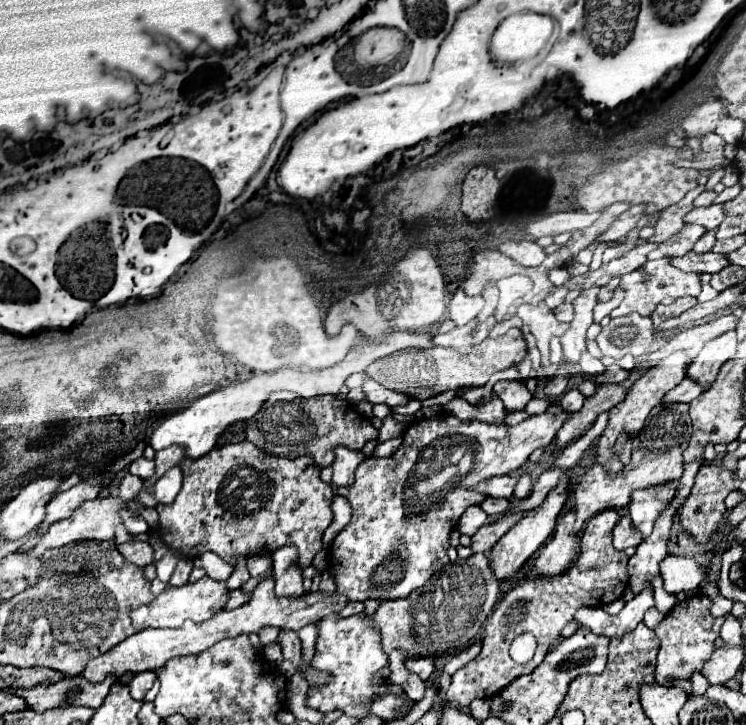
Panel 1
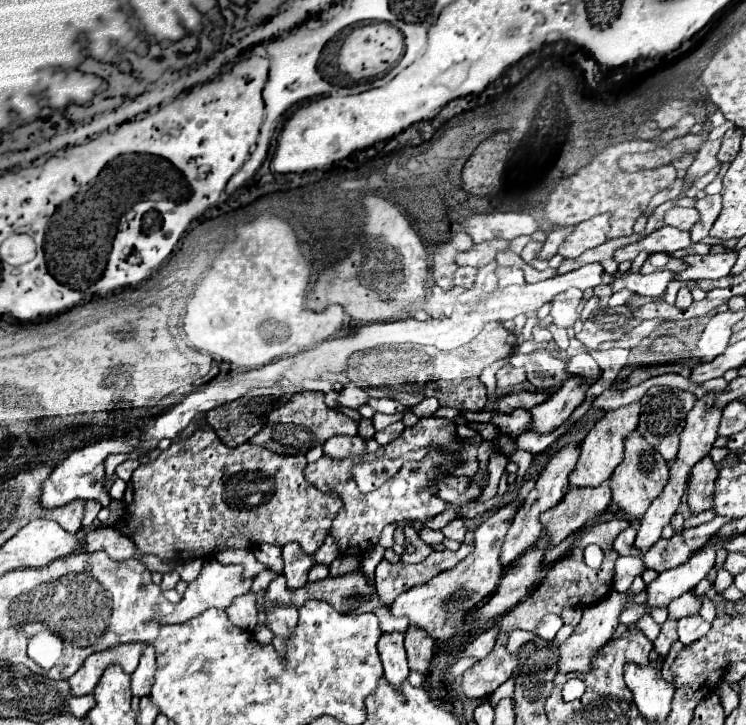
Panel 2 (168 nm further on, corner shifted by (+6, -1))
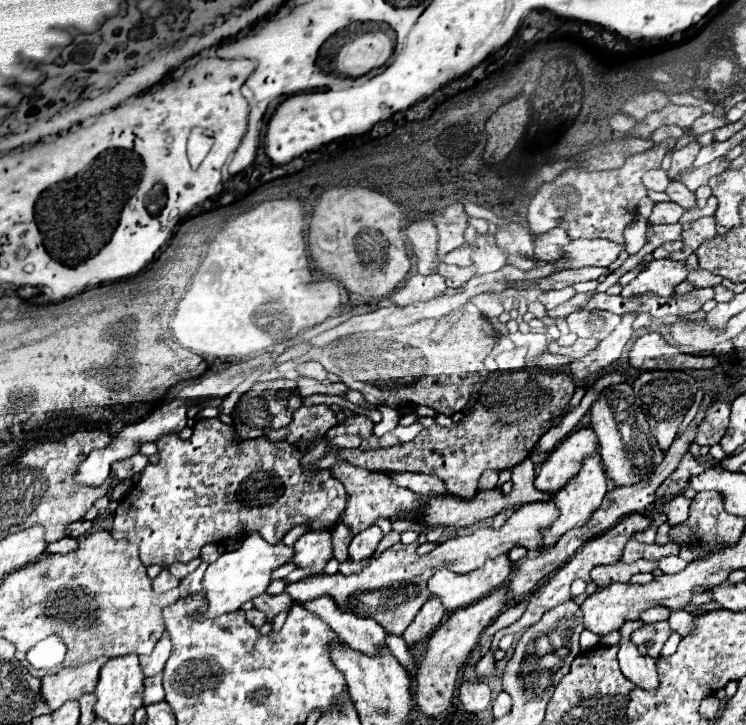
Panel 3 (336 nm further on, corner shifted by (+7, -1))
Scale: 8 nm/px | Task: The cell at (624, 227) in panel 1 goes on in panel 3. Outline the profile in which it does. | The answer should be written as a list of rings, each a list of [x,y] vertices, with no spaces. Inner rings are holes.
[[[562,228],[540,234],[536,238],[536,258],[542,258],[544,262],[554,262],[562,256],[562,248],[568,244],[570,244],[570,236]]]

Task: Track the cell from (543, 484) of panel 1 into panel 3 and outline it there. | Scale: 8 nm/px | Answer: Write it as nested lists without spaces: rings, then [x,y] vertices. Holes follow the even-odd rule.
[[[501,554],[494,559],[488,559],[482,568],[468,574],[438,570],[428,580],[430,598],[440,598],[446,612],[470,606],[508,580],[511,564],[508,555]]]

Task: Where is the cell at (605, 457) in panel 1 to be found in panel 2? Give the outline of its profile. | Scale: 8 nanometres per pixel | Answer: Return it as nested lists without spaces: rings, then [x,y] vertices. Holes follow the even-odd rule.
[[[639,402],[607,412],[593,426],[593,430],[587,434],[587,438],[581,442],[581,456],[579,456],[579,462],[577,462],[575,470],[569,474],[569,486],[571,488],[587,488],[587,486],[597,488],[605,480],[609,480],[613,470],[623,460],[623,440],[629,432],[635,430],[637,420],[639,420]]]

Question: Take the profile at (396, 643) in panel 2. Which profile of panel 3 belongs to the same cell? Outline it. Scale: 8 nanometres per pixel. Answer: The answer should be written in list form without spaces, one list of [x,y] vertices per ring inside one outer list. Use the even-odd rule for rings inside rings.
[[[320,596],[312,602],[304,604],[310,612],[324,618],[324,622],[340,636],[344,644],[354,650],[360,650],[368,656],[376,656],[386,648],[388,632],[368,618],[358,618],[354,614],[336,610],[336,604],[328,596]]]

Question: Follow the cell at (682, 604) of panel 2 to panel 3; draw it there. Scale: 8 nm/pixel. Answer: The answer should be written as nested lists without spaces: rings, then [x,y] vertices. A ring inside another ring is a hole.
[[[666,606],[664,608],[650,608],[650,610],[640,614],[640,620],[646,622],[646,624],[654,624],[654,622],[660,622],[660,620],[668,620],[670,614],[672,612]]]

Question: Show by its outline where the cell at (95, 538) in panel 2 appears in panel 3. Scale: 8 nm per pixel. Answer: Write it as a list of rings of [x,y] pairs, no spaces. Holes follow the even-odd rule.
[[[66,536],[66,538],[58,540],[58,542],[52,542],[52,544],[48,546],[48,552],[60,552],[60,554],[72,552],[72,550],[78,550],[78,544],[80,544],[80,538],[70,538],[70,536]]]

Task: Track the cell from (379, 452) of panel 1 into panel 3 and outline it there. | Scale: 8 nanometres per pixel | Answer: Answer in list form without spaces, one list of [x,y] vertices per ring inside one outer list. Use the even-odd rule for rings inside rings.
[[[360,414],[360,416],[352,416],[352,418],[348,418],[346,422],[330,428],[330,430],[326,432],[326,438],[332,440],[332,438],[342,436],[342,434],[356,434],[356,436],[360,436],[362,440],[366,440],[366,438],[372,436],[372,428],[374,428],[374,422],[372,422],[368,416]]]

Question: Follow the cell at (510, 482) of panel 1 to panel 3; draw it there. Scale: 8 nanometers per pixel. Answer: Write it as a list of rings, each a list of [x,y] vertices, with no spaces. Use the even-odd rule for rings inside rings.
[[[404,472],[404,474],[390,474],[394,478],[394,482],[398,486],[404,486],[416,494],[422,494],[422,496],[430,496],[430,494],[438,494],[438,496],[444,496],[448,494],[444,482],[440,478],[434,478],[432,474],[412,474],[412,472]]]

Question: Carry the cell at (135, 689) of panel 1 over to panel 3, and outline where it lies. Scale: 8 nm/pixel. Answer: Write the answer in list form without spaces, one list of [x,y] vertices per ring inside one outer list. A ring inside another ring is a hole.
[[[164,634],[164,636],[160,638],[160,642],[154,646],[152,654],[140,656],[140,668],[142,668],[142,674],[144,674],[146,678],[152,678],[152,676],[156,676],[158,672],[162,672],[166,660],[168,660],[168,656],[170,656],[170,650],[172,650],[170,638]]]

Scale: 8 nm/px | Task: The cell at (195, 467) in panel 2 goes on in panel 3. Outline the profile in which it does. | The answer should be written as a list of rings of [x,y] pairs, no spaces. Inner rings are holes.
[[[218,418],[198,420],[190,440],[180,440],[178,434],[160,438],[160,462],[148,464],[140,482],[118,504],[114,512],[112,538],[128,540],[140,548],[144,566],[170,566],[174,562],[190,562],[200,556],[204,544],[222,544],[232,536],[248,536],[258,532],[268,544],[278,544],[296,524],[308,524],[310,530],[330,530],[346,506],[344,486],[322,470],[318,476],[306,476],[300,468],[302,452],[288,444],[274,444],[266,438],[236,442],[236,432]]]

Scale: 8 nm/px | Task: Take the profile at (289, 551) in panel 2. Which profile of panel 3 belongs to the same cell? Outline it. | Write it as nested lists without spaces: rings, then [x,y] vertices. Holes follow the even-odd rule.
[[[306,532],[294,544],[292,562],[298,568],[308,568],[320,574],[330,558],[332,558],[330,532]]]

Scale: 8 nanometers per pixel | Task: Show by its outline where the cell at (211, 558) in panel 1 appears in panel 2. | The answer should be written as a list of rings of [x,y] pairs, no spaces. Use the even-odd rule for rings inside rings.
[[[195,558],[195,560],[177,562],[177,564],[175,564],[175,570],[179,572],[181,580],[185,580],[185,582],[193,582],[193,580],[197,578],[197,574],[201,572],[201,566],[203,566],[203,560],[201,560],[201,558]]]

